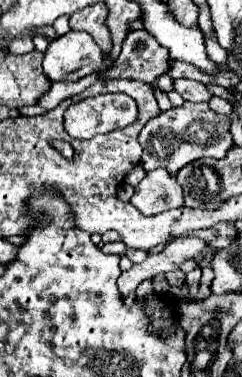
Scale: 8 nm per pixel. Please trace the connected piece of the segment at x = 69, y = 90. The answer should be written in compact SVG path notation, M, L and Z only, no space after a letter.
M84 77L84 79L76 81L76 83L54 83L54 85L50 87L48 95L44 95L44 99L40 99L38 105L50 111L50 109L54 109L60 101L82 93L82 91L84 91L86 87L90 87L92 83L94 83L94 79L90 79L90 77Z

